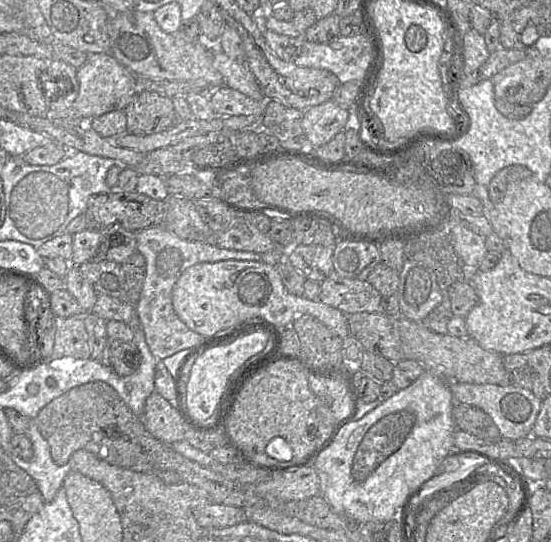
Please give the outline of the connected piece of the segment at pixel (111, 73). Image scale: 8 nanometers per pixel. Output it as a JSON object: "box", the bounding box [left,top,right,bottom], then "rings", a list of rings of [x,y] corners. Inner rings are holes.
{"box":[74,53,135,122],"rings":[[[110,53],[88,54],[87,61],[77,69],[79,84],[74,109],[81,120],[88,122],[96,116],[114,110],[124,110],[135,96],[135,75]]]}

